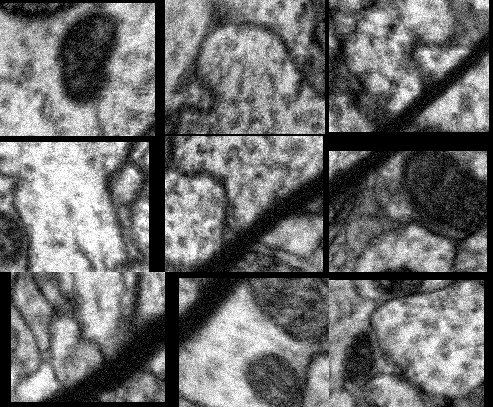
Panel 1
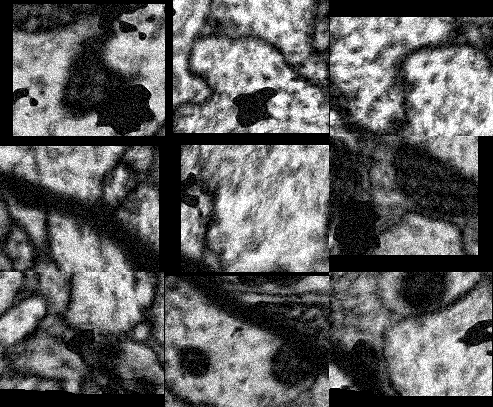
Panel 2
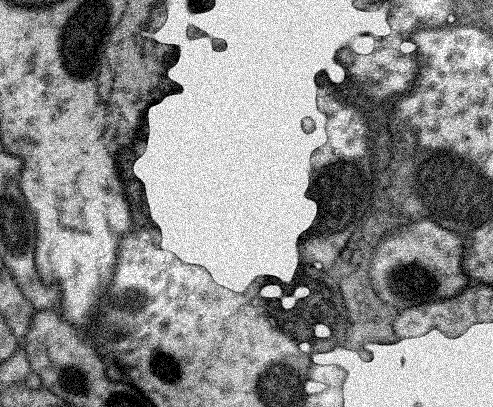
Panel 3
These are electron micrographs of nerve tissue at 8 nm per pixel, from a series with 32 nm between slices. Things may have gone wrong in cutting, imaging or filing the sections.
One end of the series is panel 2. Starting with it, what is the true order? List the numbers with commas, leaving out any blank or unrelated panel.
2, 1, 3

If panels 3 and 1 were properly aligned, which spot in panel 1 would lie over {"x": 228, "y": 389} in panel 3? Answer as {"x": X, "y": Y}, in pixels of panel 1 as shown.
{"x": 213, "y": 366}

